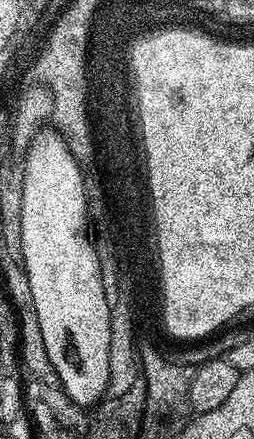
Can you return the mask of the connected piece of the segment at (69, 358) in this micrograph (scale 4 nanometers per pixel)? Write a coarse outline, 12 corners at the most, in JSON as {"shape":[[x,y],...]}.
{"shape":[[60,138],[23,155],[24,242],[58,385],[108,394],[111,314]]}

